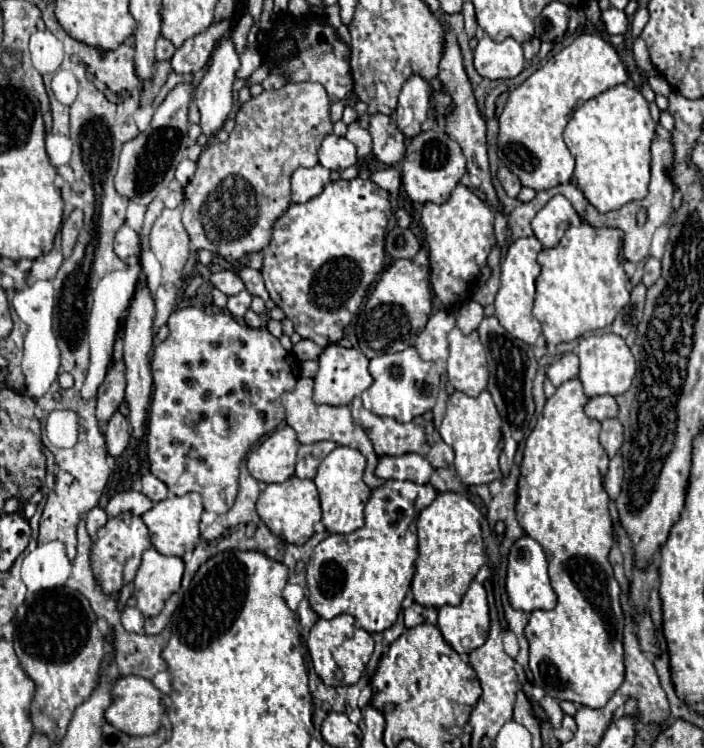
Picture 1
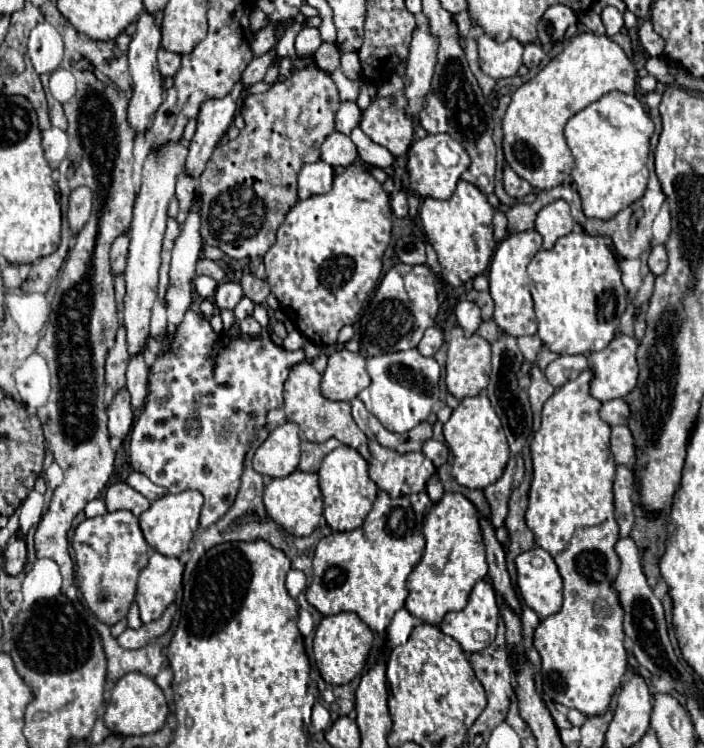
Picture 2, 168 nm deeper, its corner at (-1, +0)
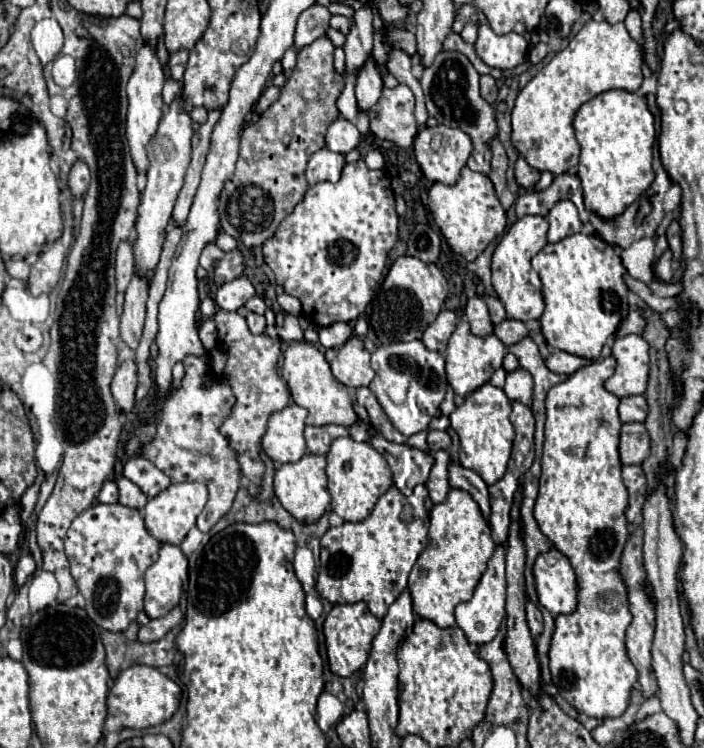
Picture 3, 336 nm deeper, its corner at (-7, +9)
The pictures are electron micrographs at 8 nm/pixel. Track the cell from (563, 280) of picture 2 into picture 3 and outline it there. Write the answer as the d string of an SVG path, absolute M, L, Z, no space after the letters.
M577 233L545 245L531 263L543 283L545 311L539 323L545 341L555 349L575 353L577 357L597 359L607 337L615 333L629 295L629 289L623 283L625 267L615 253L615 247L599 235Z

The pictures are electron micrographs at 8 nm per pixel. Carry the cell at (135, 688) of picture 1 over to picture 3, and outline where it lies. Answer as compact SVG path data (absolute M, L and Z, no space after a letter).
M131 665L123 673L119 673L115 685L107 695L107 711L121 719L123 727L131 729L147 729L153 725L161 725L163 721L171 719L173 713L179 709L181 703L181 687L163 675L155 667L147 665Z

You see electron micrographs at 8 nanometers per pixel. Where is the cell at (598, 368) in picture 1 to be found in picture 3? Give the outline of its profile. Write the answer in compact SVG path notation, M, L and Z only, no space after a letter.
M641 335L615 339L613 357L617 359L615 375L605 383L605 389L619 399L643 395L649 379L649 343Z

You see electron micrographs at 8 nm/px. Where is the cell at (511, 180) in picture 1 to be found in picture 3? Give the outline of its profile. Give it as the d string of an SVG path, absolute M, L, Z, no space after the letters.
M523 157L517 159L517 163L515 163L515 179L517 179L519 187L531 189L539 181L539 177L541 177L541 173L535 167L531 167Z

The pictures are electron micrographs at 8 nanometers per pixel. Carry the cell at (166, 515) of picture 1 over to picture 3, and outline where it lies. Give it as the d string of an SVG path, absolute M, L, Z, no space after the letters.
M171 483L159 497L153 497L145 505L145 525L149 533L161 541L179 545L191 527L195 527L197 515L203 511L207 503L207 487L203 483Z

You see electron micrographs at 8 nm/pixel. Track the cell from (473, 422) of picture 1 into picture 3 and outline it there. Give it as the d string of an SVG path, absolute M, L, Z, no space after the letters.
M485 383L469 397L465 397L465 403L457 407L449 417L451 427L461 439L461 449L459 449L461 465L479 473L487 485L497 483L507 471L507 463L515 439L515 431L509 421L509 415L511 415L511 401L503 393L503 389Z

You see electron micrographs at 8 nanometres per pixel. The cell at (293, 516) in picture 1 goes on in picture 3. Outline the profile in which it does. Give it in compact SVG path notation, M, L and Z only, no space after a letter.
M303 455L295 463L285 463L275 471L275 495L279 503L303 523L315 523L331 505L331 495L327 491L325 475L325 455Z

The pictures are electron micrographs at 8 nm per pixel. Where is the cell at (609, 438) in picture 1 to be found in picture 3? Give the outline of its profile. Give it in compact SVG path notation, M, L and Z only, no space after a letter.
M625 423L621 427L619 457L623 465L641 465L649 455L649 433L643 423Z

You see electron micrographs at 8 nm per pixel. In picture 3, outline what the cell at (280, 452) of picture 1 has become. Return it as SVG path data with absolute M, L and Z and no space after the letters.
M291 403L285 409L273 413L267 423L267 431L263 435L263 451L279 463L295 463L299 461L307 447L303 439L307 409Z

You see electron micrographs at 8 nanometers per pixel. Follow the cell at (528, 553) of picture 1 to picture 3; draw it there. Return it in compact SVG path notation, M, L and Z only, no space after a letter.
M555 547L535 561L535 585L539 603L551 615L573 613L577 607L577 579L571 563Z

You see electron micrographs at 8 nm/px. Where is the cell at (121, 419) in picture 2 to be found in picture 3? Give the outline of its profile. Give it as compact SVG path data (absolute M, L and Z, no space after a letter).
M133 359L123 361L111 381L111 393L121 411L131 411L135 403L135 387L137 387L137 365Z

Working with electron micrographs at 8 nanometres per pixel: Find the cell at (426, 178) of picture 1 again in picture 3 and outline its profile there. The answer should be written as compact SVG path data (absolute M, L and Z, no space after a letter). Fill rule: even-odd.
M445 125L425 127L415 139L415 157L423 175L429 181L445 185L453 185L459 179L459 171L467 163L471 151L473 145L469 135L461 129ZM431 145L437 147L433 149Z

